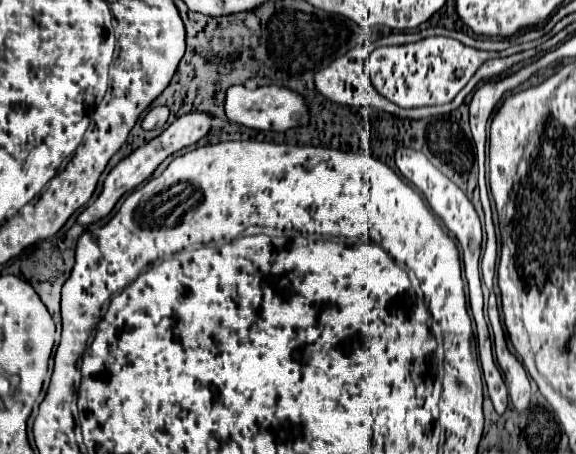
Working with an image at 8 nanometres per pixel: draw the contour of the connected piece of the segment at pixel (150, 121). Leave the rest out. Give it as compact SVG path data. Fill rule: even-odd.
M155 107L155 109L151 109L151 111L145 115L141 127L143 127L145 131L163 129L165 123L167 123L167 119L169 119L169 109L167 109L167 107Z

